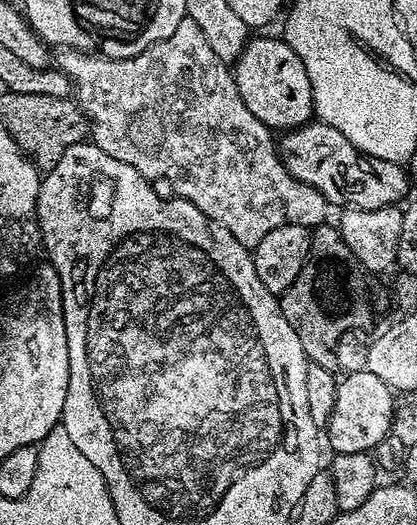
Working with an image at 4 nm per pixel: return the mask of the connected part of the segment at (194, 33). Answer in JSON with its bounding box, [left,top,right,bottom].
[58,16,329,251]

